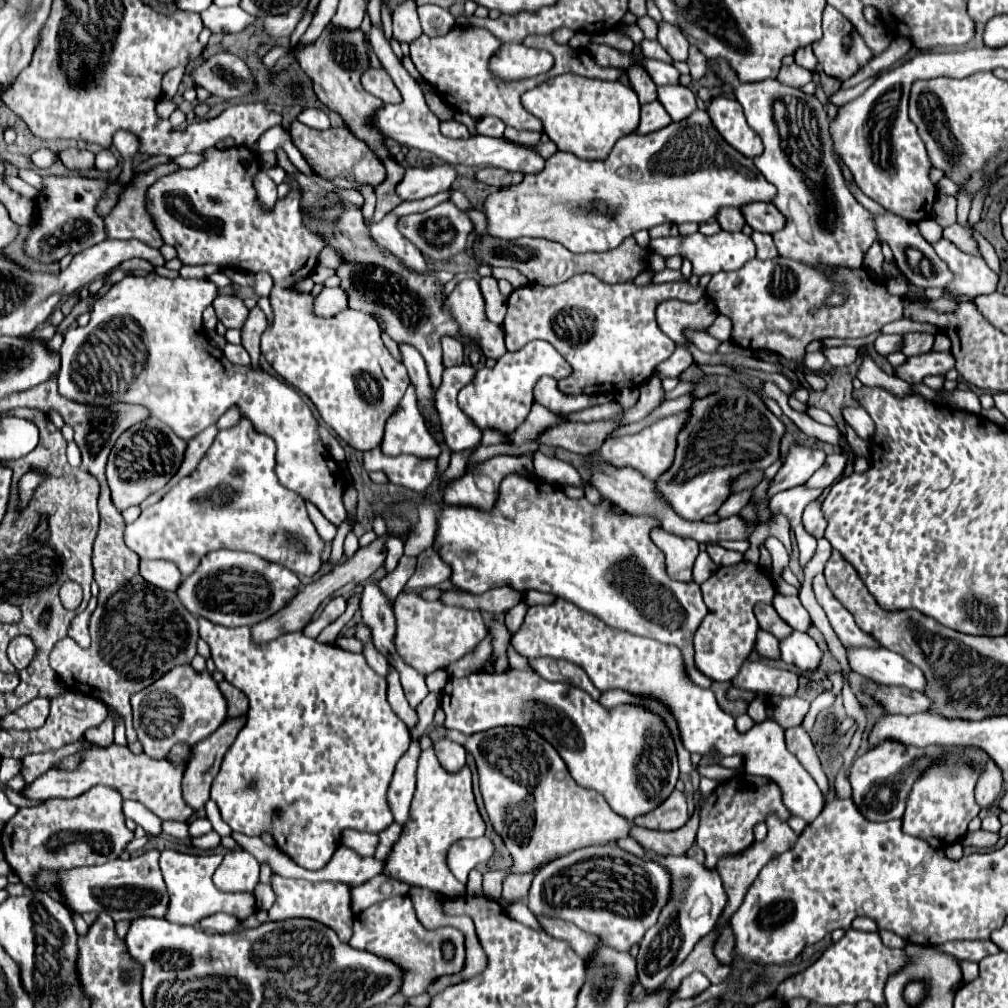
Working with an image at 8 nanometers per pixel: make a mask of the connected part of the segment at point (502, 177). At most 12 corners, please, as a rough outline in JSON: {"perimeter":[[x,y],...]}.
{"perimeter":[[481,168],[477,182],[499,189],[519,184],[521,172]]}

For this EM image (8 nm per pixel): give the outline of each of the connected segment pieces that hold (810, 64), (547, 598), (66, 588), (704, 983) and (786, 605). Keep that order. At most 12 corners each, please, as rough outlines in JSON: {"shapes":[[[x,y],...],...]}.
{"shapes":[[[811,46],[797,50],[795,64],[811,70],[817,66]],[[529,590],[525,596],[525,602],[533,604],[551,604],[555,596]],[[65,582],[59,598],[65,608],[81,604],[83,590],[77,582]],[[691,972],[673,990],[669,1002],[695,998],[709,980],[701,972]],[[773,596],[773,608],[793,628],[807,632],[811,618],[797,596]]]}

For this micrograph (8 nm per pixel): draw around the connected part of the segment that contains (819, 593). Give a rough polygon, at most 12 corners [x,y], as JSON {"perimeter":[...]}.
{"perimeter":[[825,576],[813,578],[817,604],[843,646],[875,646],[833,598]]}

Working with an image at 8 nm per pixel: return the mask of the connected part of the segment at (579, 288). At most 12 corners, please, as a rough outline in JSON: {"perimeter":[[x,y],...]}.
{"perimeter":[[591,274],[507,298],[505,344],[553,344],[563,394],[643,384],[675,350],[655,322],[699,284]]}

